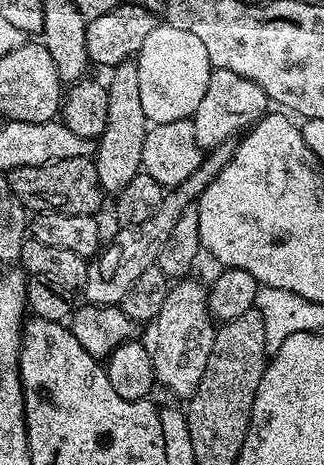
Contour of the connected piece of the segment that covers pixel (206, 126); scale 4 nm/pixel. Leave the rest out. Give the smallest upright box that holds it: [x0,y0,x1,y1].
[192,69,270,148]

